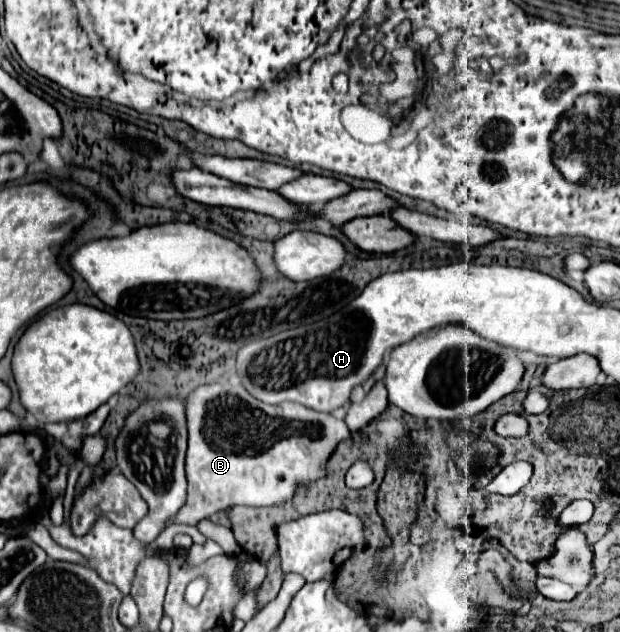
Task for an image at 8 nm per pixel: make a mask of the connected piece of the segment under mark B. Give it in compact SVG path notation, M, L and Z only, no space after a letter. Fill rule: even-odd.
M213 383L213 385L197 387L185 399L185 417L187 417L187 431L189 431L189 449L185 457L187 500L179 513L171 519L170 524L197 525L199 531L208 539L221 544L226 554L239 555L241 549L231 529L214 524L205 518L231 505L273 507L273 505L289 503L295 497L299 487L307 487L317 479L325 477L327 461L331 459L339 443L345 443L351 437L351 433L363 431L373 419L377 419L387 409L387 405L389 405L387 389L383 383L377 383L361 403L351 403L345 421L339 421L327 413L317 413L299 403L267 405L251 397L247 389L243 389L243 385Z

